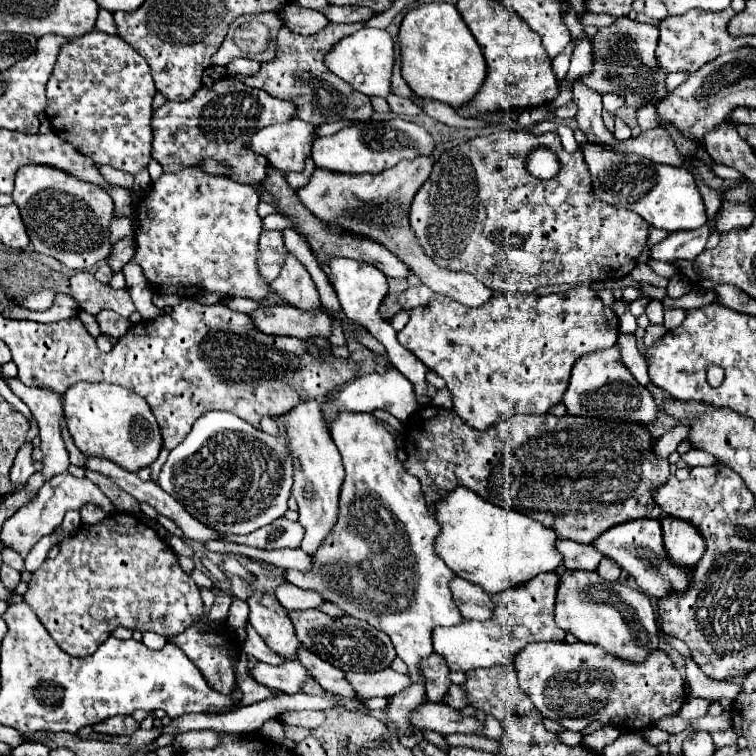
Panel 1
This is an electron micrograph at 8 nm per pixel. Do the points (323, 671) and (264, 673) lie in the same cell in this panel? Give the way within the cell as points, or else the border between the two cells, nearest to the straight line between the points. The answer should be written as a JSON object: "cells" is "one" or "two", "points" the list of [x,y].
{"cells":"two","points":[[297,657],[302,663],[304,663],[306,667],[308,667],[308,669],[311,671],[311,674],[313,674],[313,676],[316,678],[316,681]]}

